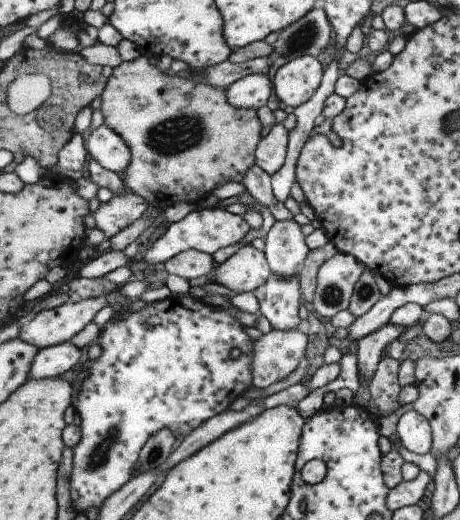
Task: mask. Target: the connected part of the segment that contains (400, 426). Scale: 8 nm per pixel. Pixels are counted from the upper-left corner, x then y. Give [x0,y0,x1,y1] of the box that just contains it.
[395,409,432,455]

